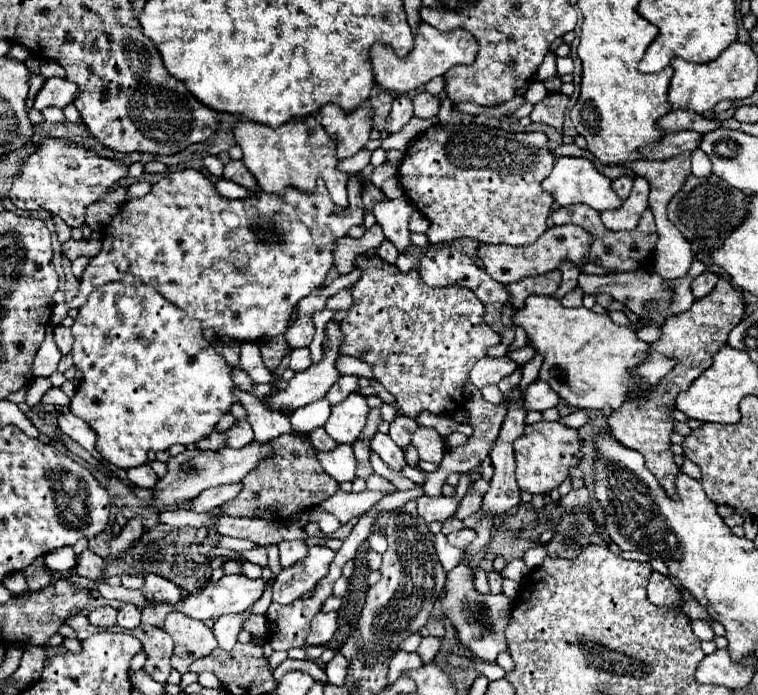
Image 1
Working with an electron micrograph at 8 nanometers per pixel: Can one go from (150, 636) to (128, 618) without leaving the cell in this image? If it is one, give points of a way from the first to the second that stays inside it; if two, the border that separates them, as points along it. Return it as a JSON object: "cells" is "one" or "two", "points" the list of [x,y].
{"cells":"two","points":[[117,625],[124,628],[125,630],[133,630],[139,624],[141,624]]}

